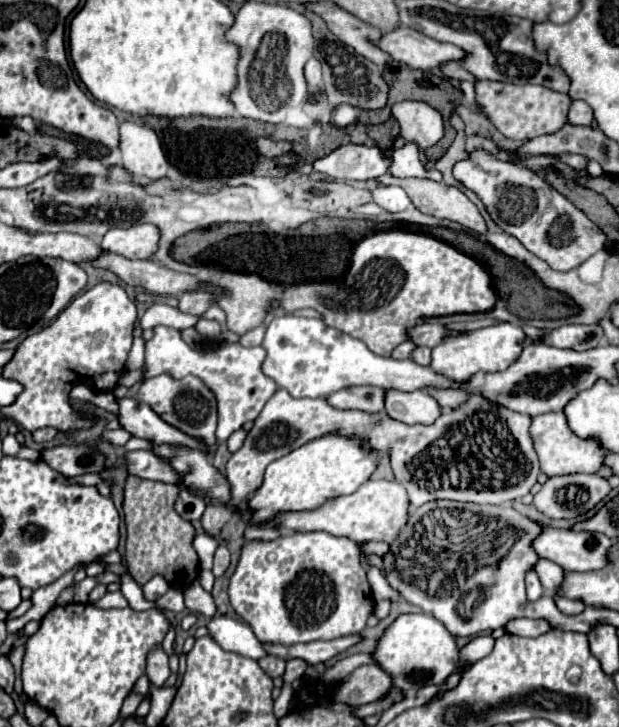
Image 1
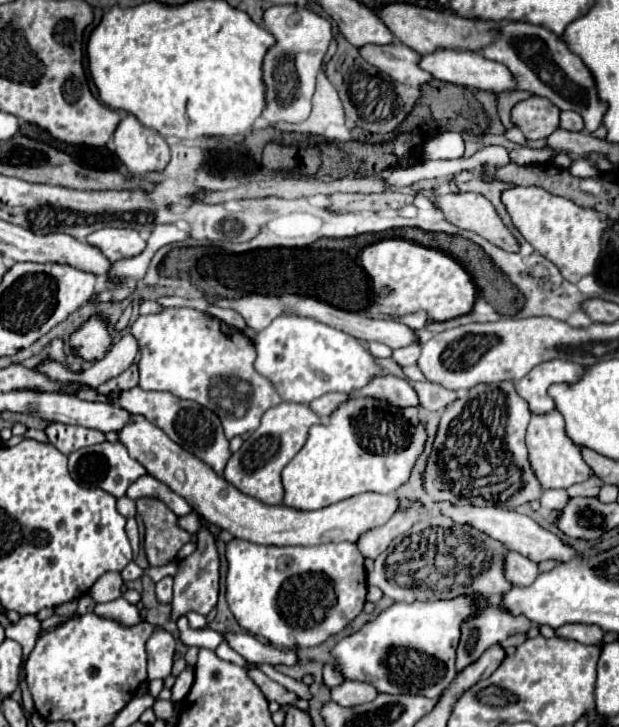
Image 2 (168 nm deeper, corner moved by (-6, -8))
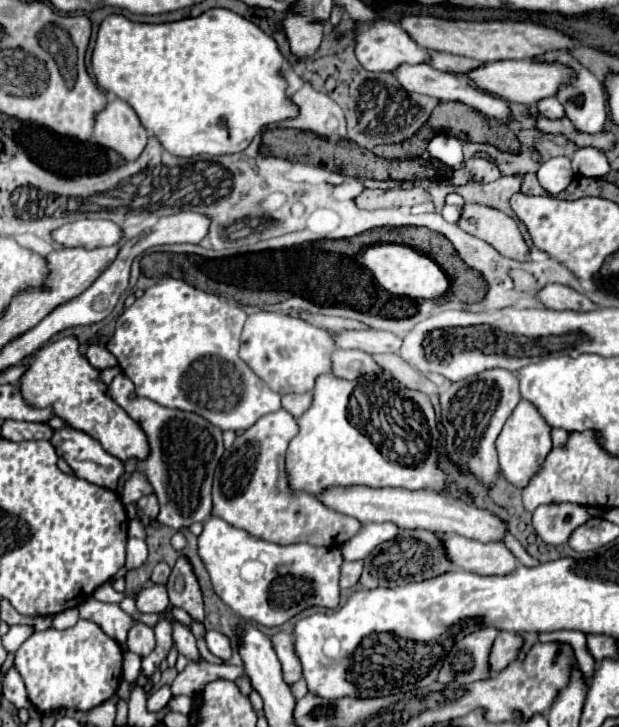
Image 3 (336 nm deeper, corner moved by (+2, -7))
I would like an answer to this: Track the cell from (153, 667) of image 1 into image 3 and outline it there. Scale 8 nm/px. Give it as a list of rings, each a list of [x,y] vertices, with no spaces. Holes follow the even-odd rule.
[[[135,623],[127,635],[127,649],[139,657],[147,657],[155,649],[155,633],[145,623]]]

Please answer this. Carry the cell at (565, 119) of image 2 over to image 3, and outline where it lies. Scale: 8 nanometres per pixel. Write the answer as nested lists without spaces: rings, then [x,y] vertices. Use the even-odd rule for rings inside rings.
[[[555,97],[541,99],[541,101],[537,103],[537,109],[539,109],[547,119],[563,119],[563,117],[565,117],[565,109],[563,109],[563,105],[561,105]]]

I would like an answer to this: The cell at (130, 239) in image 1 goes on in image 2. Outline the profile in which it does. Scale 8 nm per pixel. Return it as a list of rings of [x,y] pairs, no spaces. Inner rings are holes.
[[[101,228],[87,236],[87,244],[101,250],[111,262],[137,256],[145,248],[145,238],[131,228]]]

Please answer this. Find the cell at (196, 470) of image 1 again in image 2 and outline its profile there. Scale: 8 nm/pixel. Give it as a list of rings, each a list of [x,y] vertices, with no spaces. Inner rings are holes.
[[[131,414],[131,420],[117,432],[119,442],[129,450],[129,456],[135,458],[151,476],[165,482],[173,492],[183,496],[195,512],[199,512],[207,522],[231,532],[235,538],[243,538],[255,544],[271,546],[313,546],[325,542],[355,542],[367,528],[377,528],[385,524],[395,514],[395,498],[389,494],[365,492],[331,504],[321,510],[301,512],[291,506],[267,506],[251,496],[241,494],[225,478],[217,476],[207,464],[195,460],[189,452],[183,452],[169,436],[155,428],[145,416]]]

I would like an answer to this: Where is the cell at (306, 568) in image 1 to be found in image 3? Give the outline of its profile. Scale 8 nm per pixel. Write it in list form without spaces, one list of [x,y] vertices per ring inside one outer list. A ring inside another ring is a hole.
[[[211,517],[205,521],[205,529],[199,537],[199,555],[207,565],[217,597],[241,619],[253,621],[263,627],[279,627],[287,623],[293,615],[299,615],[309,607],[337,609],[341,601],[339,577],[341,577],[343,553],[339,547],[319,547],[311,543],[277,545],[259,537],[253,537],[251,533],[237,529],[219,517]]]

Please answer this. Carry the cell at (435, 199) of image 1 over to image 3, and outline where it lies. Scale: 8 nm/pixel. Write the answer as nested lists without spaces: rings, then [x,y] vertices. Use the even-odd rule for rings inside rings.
[[[465,203],[457,225],[493,245],[501,255],[517,261],[527,261],[527,245],[517,229],[517,223],[503,211],[479,203]]]

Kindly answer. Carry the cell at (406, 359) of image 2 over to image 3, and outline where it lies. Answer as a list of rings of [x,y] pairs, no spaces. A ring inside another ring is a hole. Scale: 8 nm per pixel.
[[[341,331],[333,333],[337,347],[359,349],[365,353],[399,353],[401,337],[389,331]]]

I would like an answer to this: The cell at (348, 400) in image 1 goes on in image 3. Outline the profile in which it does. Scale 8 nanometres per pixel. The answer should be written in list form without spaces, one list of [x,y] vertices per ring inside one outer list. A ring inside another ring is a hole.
[[[313,393],[283,395],[281,405],[283,405],[283,409],[287,409],[287,411],[293,413],[295,417],[299,417],[299,415],[303,415],[303,411],[307,411],[307,407],[311,407],[311,399],[313,399]]]

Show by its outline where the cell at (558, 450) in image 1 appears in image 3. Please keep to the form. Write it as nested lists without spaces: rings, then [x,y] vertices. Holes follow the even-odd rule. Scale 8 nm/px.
[[[523,399],[513,411],[513,415],[507,419],[497,439],[497,453],[499,453],[499,465],[503,471],[503,477],[515,487],[523,489],[531,481],[531,475],[539,471],[539,467],[543,465],[543,459],[551,453],[551,449],[553,449],[551,427],[543,419],[543,415],[539,415],[539,409],[533,403],[527,403]]]

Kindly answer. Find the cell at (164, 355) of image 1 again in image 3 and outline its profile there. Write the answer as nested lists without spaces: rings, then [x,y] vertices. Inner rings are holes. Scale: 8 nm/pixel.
[[[161,279],[145,291],[129,309],[125,309],[115,325],[115,335],[105,349],[115,355],[121,371],[135,383],[137,395],[157,401],[165,407],[193,411],[205,417],[221,431],[245,431],[259,417],[281,409],[281,395],[271,391],[249,367],[239,359],[239,335],[247,315],[235,301],[199,291],[179,279]]]

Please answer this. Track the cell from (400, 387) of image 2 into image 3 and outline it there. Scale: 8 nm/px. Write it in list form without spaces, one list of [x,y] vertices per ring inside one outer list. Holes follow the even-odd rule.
[[[337,349],[333,353],[333,375],[339,379],[359,379],[359,375],[383,375],[383,369],[369,353]]]

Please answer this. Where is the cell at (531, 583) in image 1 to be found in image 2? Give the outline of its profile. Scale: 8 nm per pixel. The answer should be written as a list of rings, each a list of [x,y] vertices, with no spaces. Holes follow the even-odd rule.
[[[507,550],[505,558],[503,558],[503,572],[505,572],[505,580],[515,584],[515,586],[527,586],[531,584],[531,580],[535,580],[535,576],[539,574],[539,568],[535,562],[527,560],[525,556]]]

